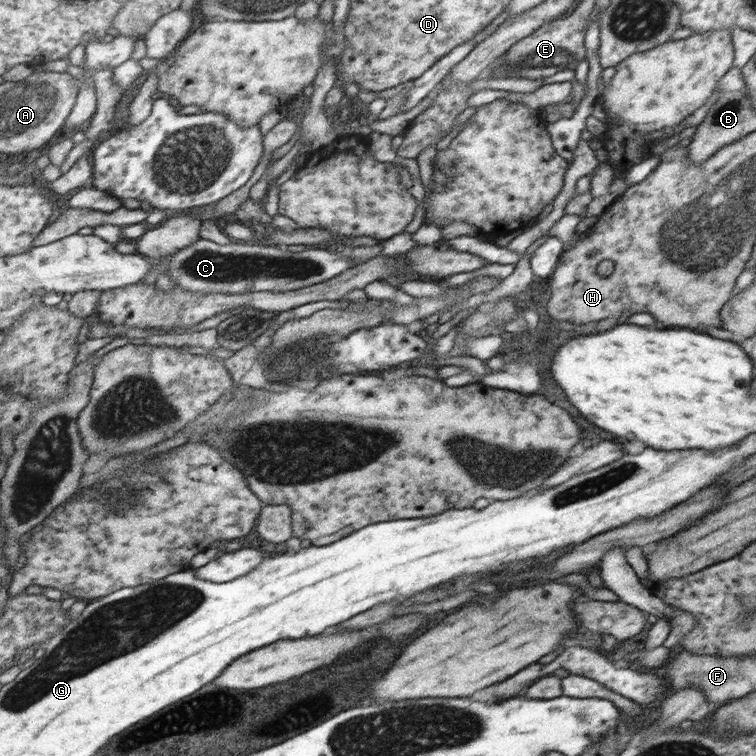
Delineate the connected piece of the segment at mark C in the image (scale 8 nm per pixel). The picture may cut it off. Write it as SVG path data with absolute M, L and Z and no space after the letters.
M199 239L197 242L176 252L169 264L171 281L177 287L191 293L243 294L247 292L283 293L298 290L337 276L350 266L349 249L342 253L325 249L307 249L290 252L285 247L259 245L252 242L219 244Z

